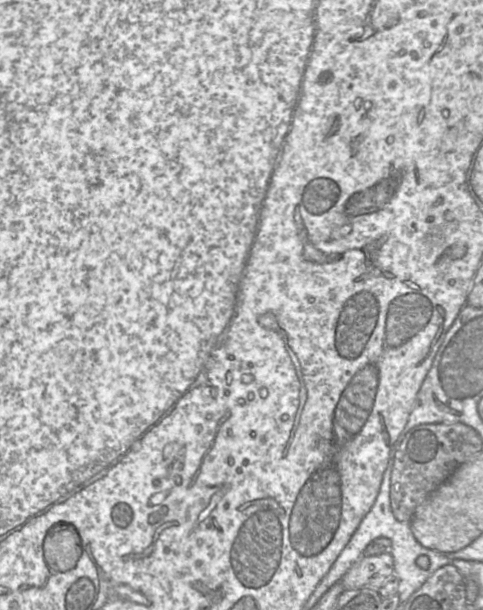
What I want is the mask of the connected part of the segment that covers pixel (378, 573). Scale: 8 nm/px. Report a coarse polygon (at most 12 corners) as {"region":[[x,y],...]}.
{"region":[[390,553],[362,556],[344,590],[378,590],[393,574]]}

